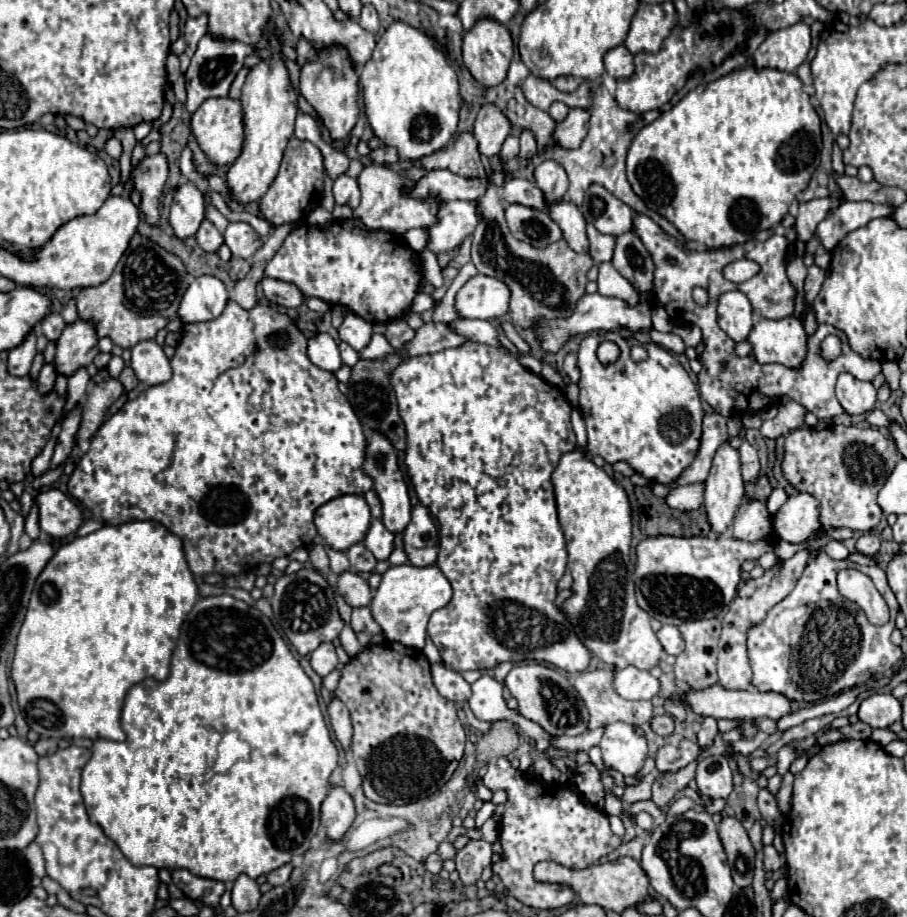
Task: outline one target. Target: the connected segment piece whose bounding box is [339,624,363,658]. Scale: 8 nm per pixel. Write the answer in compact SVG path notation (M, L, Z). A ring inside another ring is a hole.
M345 624L345 630L341 632L339 640L341 640L341 646L345 648L345 652L347 652L351 658L357 656L357 654L363 650L363 646L359 644L359 640L357 640L357 636L355 636L355 632L351 630L349 624Z

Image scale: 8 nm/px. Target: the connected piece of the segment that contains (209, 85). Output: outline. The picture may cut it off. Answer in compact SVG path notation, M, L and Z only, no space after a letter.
M207 34L205 38L201 38L191 64L185 72L185 82L187 82L187 102L185 108L189 112L195 112L207 98L223 98L229 92L229 86L235 78L235 74L243 68L245 64L245 56L249 56L253 52L253 46L243 44L243 42L227 42L227 40L219 40L213 38L211 34Z

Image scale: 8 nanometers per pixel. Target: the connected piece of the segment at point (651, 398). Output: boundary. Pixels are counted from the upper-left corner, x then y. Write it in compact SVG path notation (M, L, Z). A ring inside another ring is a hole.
M617 332L587 334L581 342L579 406L589 426L589 452L605 458L609 464L623 460L651 482L671 484L697 454L703 420L701 398L697 386L669 350L655 342L647 342L643 346L649 358L633 362L629 356L633 344L637 344L637 340L621 338ZM603 340L619 344L621 358L615 364L599 364L595 350Z

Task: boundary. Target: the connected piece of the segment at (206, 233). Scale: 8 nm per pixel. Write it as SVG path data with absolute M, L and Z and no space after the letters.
M209 220L201 222L201 226L195 234L195 240L207 252L217 252L217 248L223 244L223 236L219 234L219 230Z

